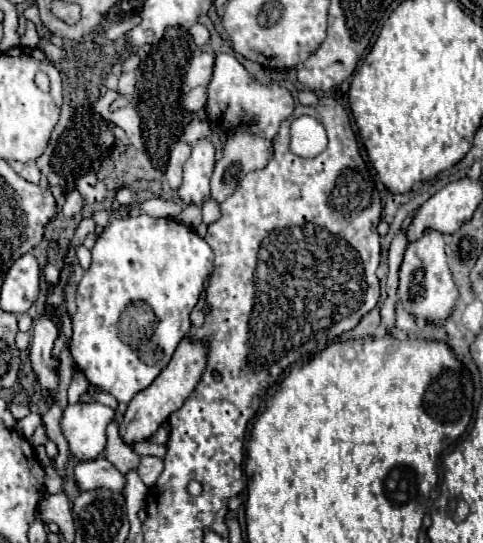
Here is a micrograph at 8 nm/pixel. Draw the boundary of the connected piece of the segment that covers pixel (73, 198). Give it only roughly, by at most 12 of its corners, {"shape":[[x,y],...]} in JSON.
{"shape":[[74,190],[66,196],[62,208],[66,220],[84,208],[82,196]]}

